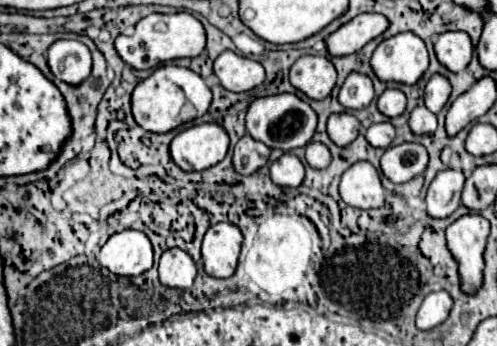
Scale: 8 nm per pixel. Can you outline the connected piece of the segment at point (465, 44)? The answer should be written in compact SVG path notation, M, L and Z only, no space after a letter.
M456 30L456 32L444 32L438 36L434 44L434 52L450 72L460 72L468 66L472 58L472 42L468 34Z

